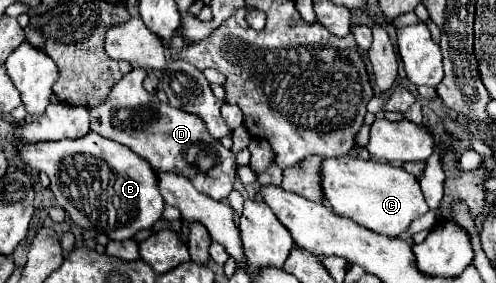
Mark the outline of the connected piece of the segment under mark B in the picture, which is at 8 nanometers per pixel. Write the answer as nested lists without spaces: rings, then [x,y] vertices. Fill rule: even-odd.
[[[90,132],[86,138],[78,138],[78,142],[18,144],[18,152],[28,166],[38,168],[50,178],[56,204],[62,206],[80,228],[96,230],[110,240],[126,240],[142,228],[152,228],[162,216],[164,198],[158,190],[154,168],[114,140]]]

